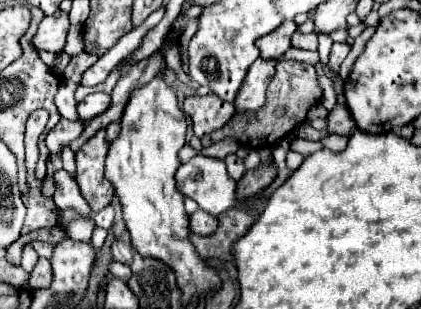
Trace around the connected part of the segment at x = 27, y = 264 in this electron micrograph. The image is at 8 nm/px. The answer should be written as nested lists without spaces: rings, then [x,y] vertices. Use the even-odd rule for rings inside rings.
[[[25,244],[25,248],[23,248],[23,260],[21,260],[21,268],[23,270],[27,270],[27,272],[31,272],[33,268],[35,268],[35,264],[37,264],[37,252],[35,252],[35,248],[31,246],[31,244]]]

